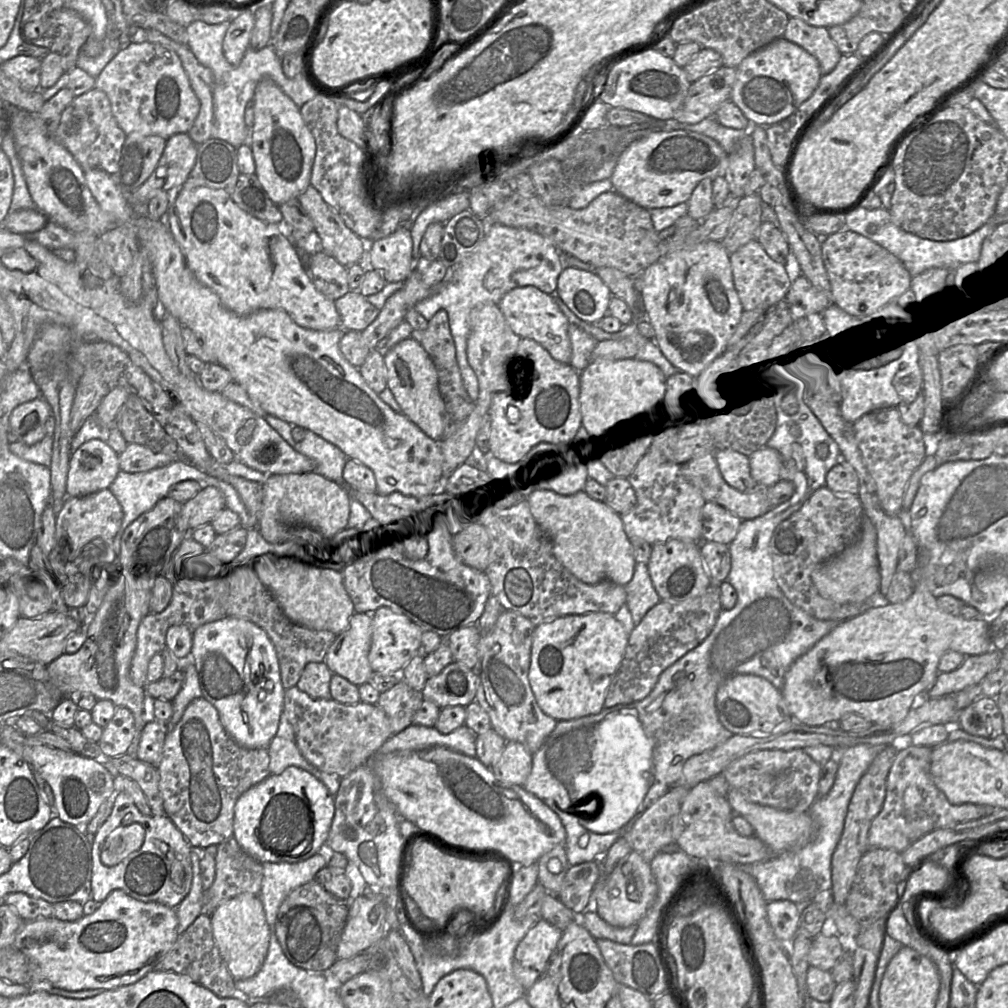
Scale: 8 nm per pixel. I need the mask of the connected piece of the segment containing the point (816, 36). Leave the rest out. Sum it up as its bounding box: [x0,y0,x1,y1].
[783,18,842,75]

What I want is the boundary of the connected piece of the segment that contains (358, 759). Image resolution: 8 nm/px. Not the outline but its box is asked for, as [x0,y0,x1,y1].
[283,686,392,778]

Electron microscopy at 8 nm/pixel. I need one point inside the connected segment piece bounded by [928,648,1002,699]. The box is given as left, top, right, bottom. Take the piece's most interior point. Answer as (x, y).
(974, 668)

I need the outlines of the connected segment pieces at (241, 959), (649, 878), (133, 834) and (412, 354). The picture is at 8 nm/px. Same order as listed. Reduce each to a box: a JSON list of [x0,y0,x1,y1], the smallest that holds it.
[[211,894,270,981],[586,851,657,927],[101,823,145,867],[384,337,444,441]]

